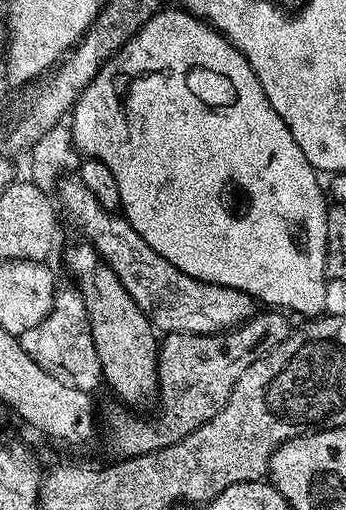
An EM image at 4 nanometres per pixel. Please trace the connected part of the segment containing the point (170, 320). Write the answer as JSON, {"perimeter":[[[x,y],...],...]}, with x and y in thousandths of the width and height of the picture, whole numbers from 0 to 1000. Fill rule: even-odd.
{"perimeter":[[[220,349],[171,351],[162,361],[165,376],[162,400],[176,422],[188,427],[194,424],[205,443],[237,461],[228,465],[280,490],[306,520],[329,531],[335,545],[347,545],[358,569],[370,569],[370,576],[382,576],[382,592],[393,592],[393,600],[405,600],[405,608],[431,624],[460,653],[540,651],[598,659],[627,651],[653,651],[662,643],[702,635],[714,624],[734,618],[740,590],[731,580],[679,565],[624,561],[555,545],[543,537],[532,537],[532,529],[497,522],[497,514],[486,514],[486,506],[462,506],[462,498],[451,498],[451,490],[439,490],[439,482],[428,482],[428,475],[416,475],[416,467],[405,467],[405,459],[393,459],[393,451],[382,451],[382,443],[364,433],[361,424],[301,412],[277,396],[266,376],[243,365],[243,357],[231,357]]]}

